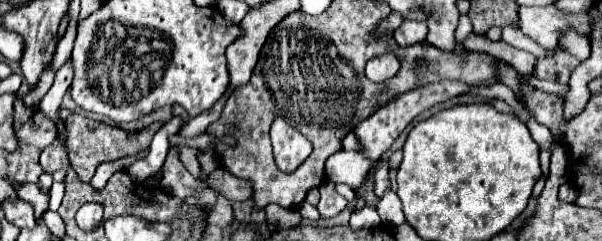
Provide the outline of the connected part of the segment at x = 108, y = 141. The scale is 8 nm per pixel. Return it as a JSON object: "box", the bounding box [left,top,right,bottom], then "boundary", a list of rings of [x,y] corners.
{"box":[65,113,163,183],"boundary":[[[73,113],[73,115],[69,115],[65,119],[65,127],[67,127],[67,153],[69,153],[71,167],[77,171],[79,179],[87,183],[91,179],[91,175],[95,173],[99,163],[115,161],[115,159],[121,159],[121,157],[127,157],[127,155],[137,155],[141,149],[147,149],[149,143],[151,143],[151,137],[155,135],[155,131],[161,125],[163,123],[157,121],[157,123],[151,123],[149,127],[145,127],[145,129],[139,129],[139,131],[125,131],[121,127],[99,123],[99,121],[93,121],[89,117],[83,117],[79,113]]]}

